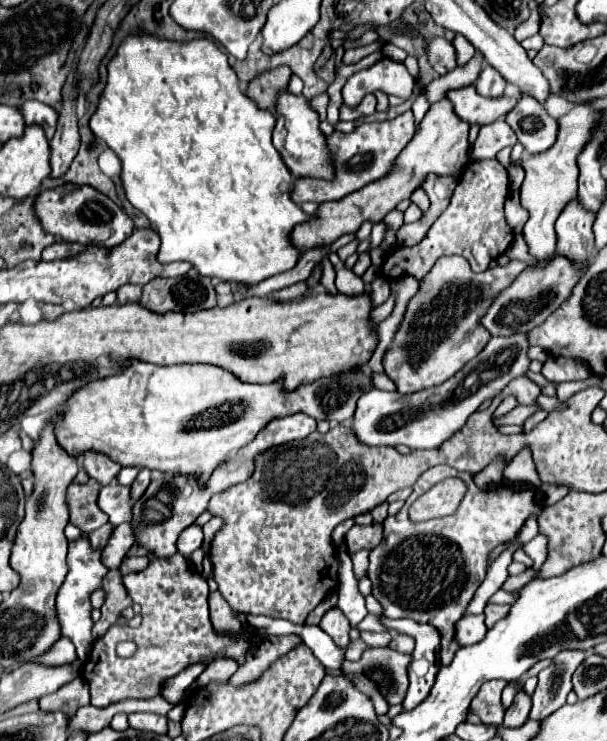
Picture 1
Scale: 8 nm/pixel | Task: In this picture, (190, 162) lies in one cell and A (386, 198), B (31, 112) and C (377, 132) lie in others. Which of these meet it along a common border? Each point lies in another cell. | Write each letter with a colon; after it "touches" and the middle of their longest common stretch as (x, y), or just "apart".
A: touches (292, 232)
B: apart
C: touches (292, 192)

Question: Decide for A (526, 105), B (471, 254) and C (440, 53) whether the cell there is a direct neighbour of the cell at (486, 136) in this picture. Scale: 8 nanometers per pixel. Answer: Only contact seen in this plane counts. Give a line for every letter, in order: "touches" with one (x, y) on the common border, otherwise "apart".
A: touches (511, 128)
B: touches (483, 159)
C: apart

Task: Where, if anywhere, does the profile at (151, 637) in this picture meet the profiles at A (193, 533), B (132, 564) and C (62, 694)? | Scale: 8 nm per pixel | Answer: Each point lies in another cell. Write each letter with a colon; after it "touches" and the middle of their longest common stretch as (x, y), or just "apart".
A: touches (183, 556)
B: touches (138, 571)
C: touches (88, 687)

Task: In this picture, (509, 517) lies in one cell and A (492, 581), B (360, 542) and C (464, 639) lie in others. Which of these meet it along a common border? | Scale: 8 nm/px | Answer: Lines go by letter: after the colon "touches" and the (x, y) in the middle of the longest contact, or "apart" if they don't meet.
A: touches (479, 587)
B: touches (381, 537)
C: touches (455, 631)

